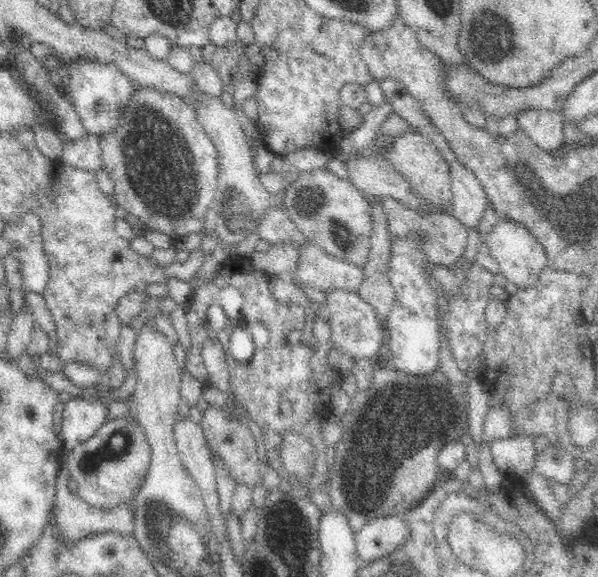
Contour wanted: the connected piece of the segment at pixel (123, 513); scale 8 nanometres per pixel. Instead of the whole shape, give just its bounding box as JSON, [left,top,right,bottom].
[52,452,134,548]

